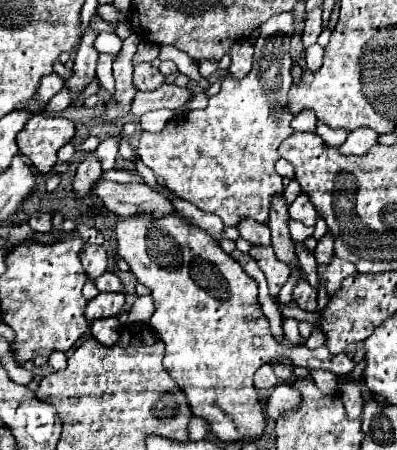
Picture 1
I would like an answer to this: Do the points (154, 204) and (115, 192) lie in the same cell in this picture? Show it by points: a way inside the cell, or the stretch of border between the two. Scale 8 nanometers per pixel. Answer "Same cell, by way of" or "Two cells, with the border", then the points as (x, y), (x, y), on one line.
Same cell, by way of (150, 200)

